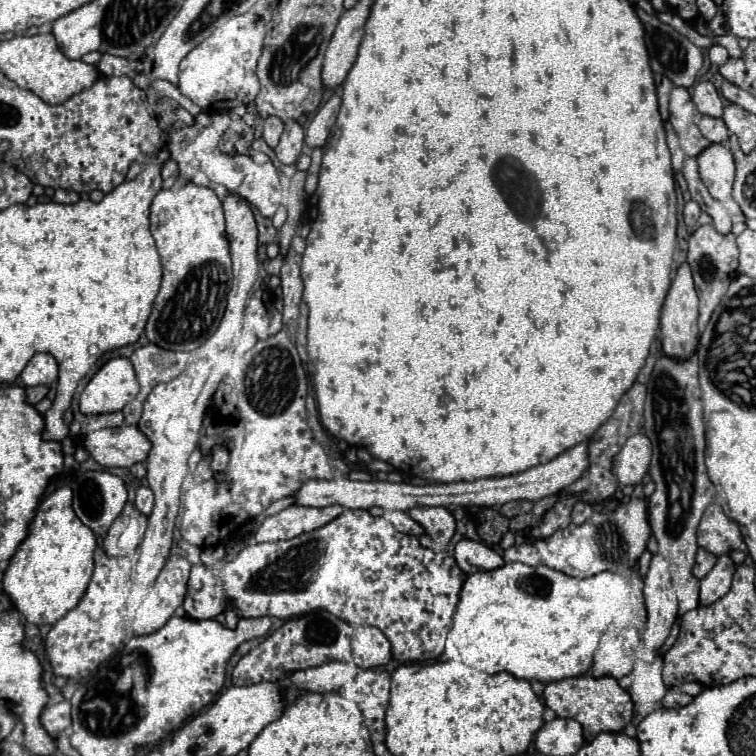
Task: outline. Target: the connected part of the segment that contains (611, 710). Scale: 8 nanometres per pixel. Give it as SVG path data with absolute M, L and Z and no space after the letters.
M576 676L566 678L560 682L550 682L544 688L544 702L548 708L556 712L560 718L574 718L582 724L586 740L592 740L600 732L620 732L624 730L632 720L634 706L630 700L630 694L618 686L618 680L614 676Z

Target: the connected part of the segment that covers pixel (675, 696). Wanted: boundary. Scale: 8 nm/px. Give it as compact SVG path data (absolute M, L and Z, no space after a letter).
M670 688L670 690L666 692L664 700L662 700L662 706L664 706L664 708L676 708L676 706L686 706L686 704L690 704L692 700L694 700L692 696L688 696L688 694L684 694L684 692L676 690L676 688Z

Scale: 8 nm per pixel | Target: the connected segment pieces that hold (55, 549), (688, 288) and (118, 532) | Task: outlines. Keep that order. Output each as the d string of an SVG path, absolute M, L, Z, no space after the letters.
M68 486L56 488L42 500L30 524L28 538L20 544L4 572L4 592L12 596L16 610L26 622L36 626L54 624L78 606L94 570L97 540L88 526L78 522L72 507L73 493Z
M688 262L680 264L676 270L676 276L672 280L672 286L668 290L668 296L664 300L662 306L662 318L660 318L660 330L662 330L662 350L666 356L674 356L678 360L686 360L690 354L694 354L696 350L696 342L698 342L698 296L694 290L694 280L692 280L692 272Z
M128 502L104 538L104 544L102 544L104 552L108 556L136 554L136 550L142 542L142 536L146 532L146 522L148 522L148 516L138 512L136 506L132 502Z

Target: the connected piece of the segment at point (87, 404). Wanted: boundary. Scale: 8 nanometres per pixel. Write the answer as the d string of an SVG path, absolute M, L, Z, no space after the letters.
M128 358L108 360L80 394L82 414L118 412L138 394L138 378Z

